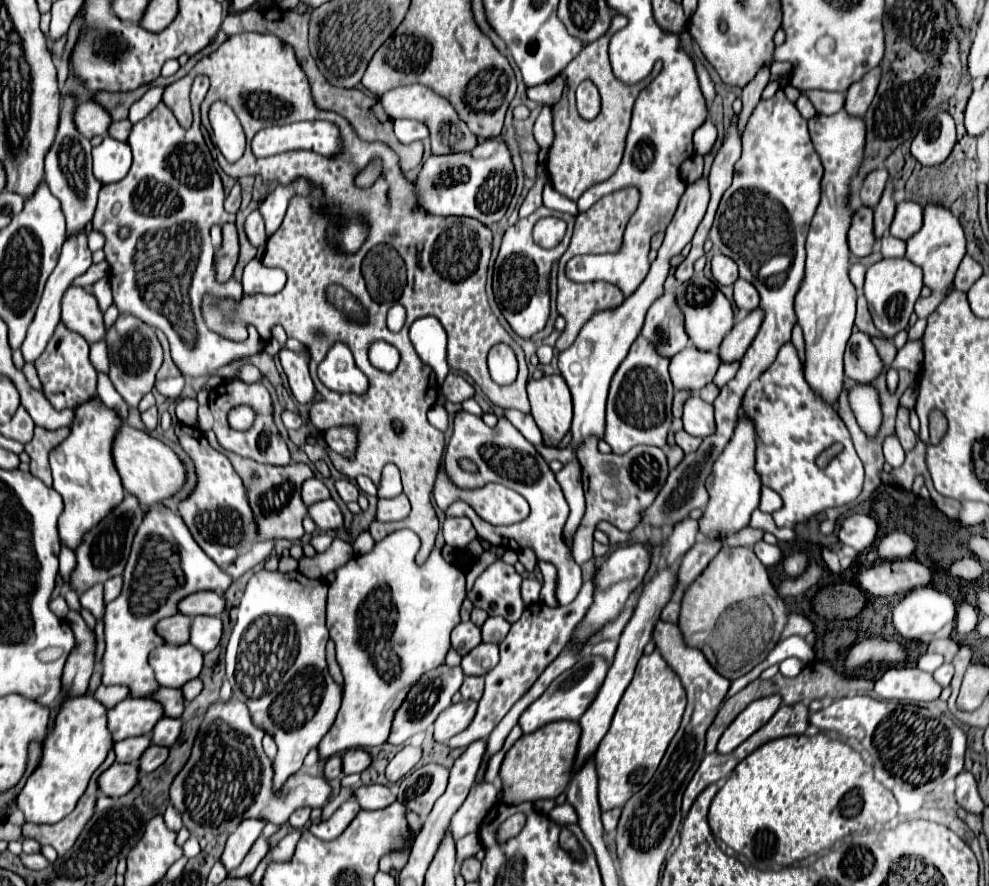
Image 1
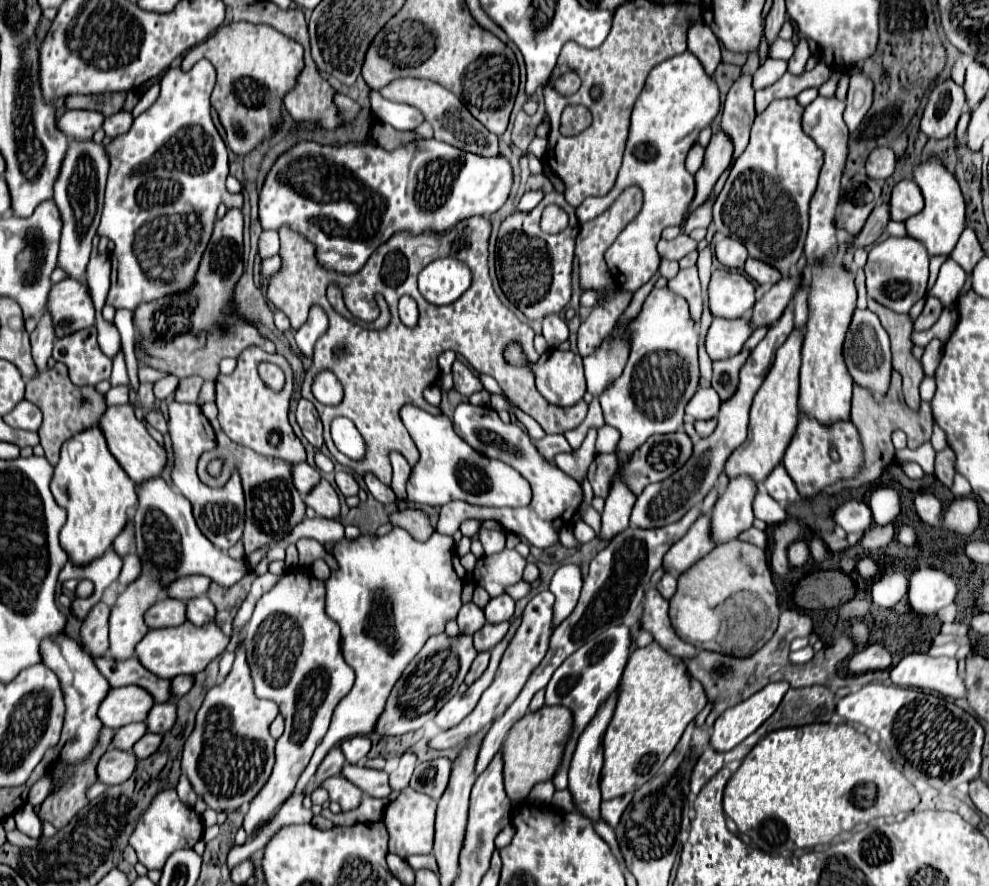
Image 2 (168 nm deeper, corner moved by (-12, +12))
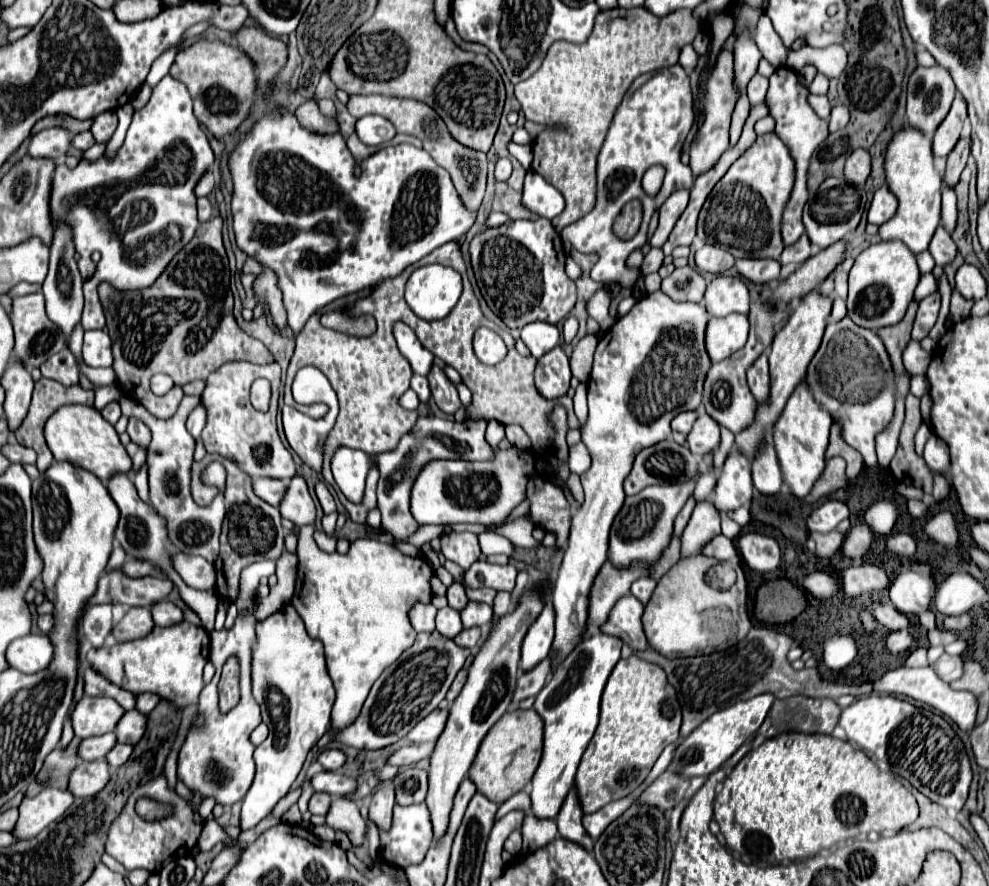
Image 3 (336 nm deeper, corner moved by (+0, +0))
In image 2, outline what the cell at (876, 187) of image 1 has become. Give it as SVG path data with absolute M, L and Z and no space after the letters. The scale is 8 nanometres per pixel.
M878 147L878 151L870 153L870 159L866 161L866 171L868 177L886 181L896 169L896 157L894 151L888 147Z

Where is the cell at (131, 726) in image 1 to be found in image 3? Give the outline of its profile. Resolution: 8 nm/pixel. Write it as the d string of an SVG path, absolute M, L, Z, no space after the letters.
M88 697L76 701L72 709L72 729L74 735L80 739L104 735L114 731L118 719L124 715L124 709L108 697Z

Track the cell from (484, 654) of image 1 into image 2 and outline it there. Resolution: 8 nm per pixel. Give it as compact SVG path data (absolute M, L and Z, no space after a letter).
M486 623L486 627L482 627L482 631L478 631L474 635L474 647L476 647L476 651L482 653L482 651L494 649L506 637L508 629L510 629L510 623L498 623L498 625Z

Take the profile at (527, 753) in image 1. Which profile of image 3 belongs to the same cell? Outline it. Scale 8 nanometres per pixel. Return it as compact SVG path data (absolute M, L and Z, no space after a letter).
M510 709L506 715L494 723L488 735L482 739L474 763L468 771L468 779L476 785L476 791L486 795L494 803L504 803L510 795L522 791L542 757L542 739L544 737L544 723L542 717L534 709Z

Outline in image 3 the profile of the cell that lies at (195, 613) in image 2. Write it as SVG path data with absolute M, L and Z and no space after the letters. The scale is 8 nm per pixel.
M166 599L154 603L150 607L150 613L152 613L152 621L156 625L160 625L160 627L168 627L170 623L176 623L178 619L182 619L182 611L174 603L170 603Z

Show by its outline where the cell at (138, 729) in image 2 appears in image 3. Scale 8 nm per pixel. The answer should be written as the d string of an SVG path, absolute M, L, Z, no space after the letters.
M106 733L106 735L82 739L76 753L82 761L98 761L98 759L104 759L106 753L110 751L110 747L114 747L114 745L116 745L114 733Z

